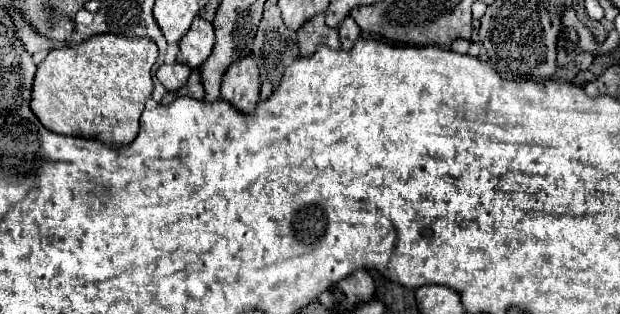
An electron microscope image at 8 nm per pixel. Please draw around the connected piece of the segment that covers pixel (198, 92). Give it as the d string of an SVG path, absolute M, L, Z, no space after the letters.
M194 69L186 87L182 87L178 91L178 95L188 95L192 99L204 99L204 87L202 87L202 81L200 81L200 69Z

